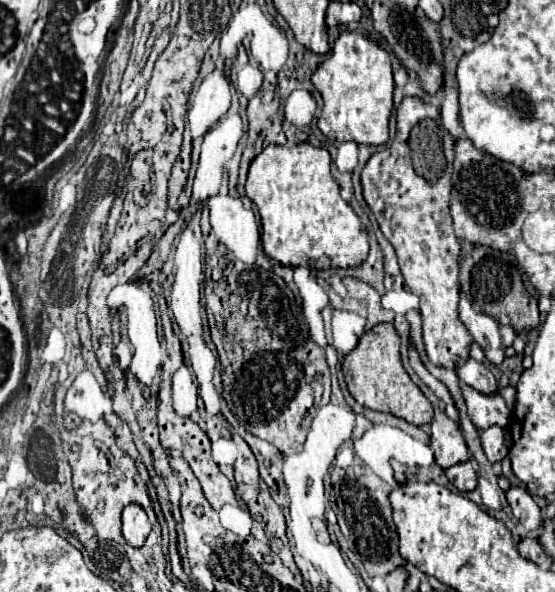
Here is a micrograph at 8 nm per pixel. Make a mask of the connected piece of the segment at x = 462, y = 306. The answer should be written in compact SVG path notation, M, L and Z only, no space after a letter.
M461 293L459 301L459 317L467 331L471 333L473 341L483 349L485 359L489 365L499 365L503 363L503 349L501 349L501 333L499 325L491 315L477 313L469 299Z

